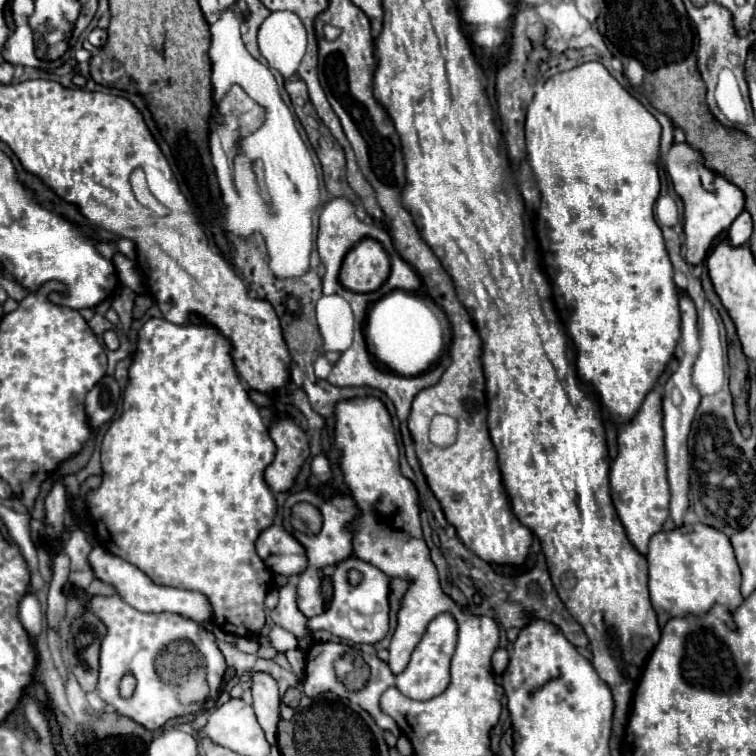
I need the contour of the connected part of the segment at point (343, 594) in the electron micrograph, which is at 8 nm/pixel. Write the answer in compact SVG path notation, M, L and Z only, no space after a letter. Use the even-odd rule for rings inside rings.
M350 555L348 559L340 561L336 565L336 571L332 575L332 585L334 585L334 597L330 607L318 615L312 617L308 623L308 629L314 633L318 629L326 629L332 635L340 637L340 639L348 639L352 643L368 643L368 645L376 645L378 641L382 641L388 635L388 617L390 617L390 577L384 575L380 569L376 569L374 565L370 565L368 561L358 559L356 555ZM350 569L358 569L364 575L364 581L356 587L352 587L346 579Z

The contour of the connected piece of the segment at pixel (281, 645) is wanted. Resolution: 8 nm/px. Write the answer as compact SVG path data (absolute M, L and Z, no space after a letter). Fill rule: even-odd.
M278 625L272 627L272 631L268 633L268 639L270 639L270 643L274 645L274 649L276 649L278 653L284 653L284 651L288 651L288 649L296 649L296 639L294 639L294 635L290 635L288 631L284 631L284 629L278 627Z

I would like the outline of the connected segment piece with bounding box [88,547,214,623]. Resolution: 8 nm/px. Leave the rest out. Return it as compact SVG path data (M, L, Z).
M94 547L92 555L88 557L88 561L92 563L92 569L94 569L94 575L110 585L116 587L118 595L130 603L134 609L138 611L150 611L150 613L162 613L162 611L168 611L168 613L178 613L178 615L184 615L196 623L202 623L202 621L208 621L212 623L212 605L208 601L206 595L198 593L198 591L184 591L184 589L174 589L174 587L164 587L164 585L156 585L152 583L152 579L148 579L148 575L144 575L138 567L134 567L132 563L108 553L106 549L102 547Z

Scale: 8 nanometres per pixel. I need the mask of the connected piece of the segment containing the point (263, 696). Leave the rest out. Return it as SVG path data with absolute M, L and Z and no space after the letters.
M250 671L252 697L258 723L262 725L270 745L276 745L276 723L280 719L280 693L272 675L264 671Z

